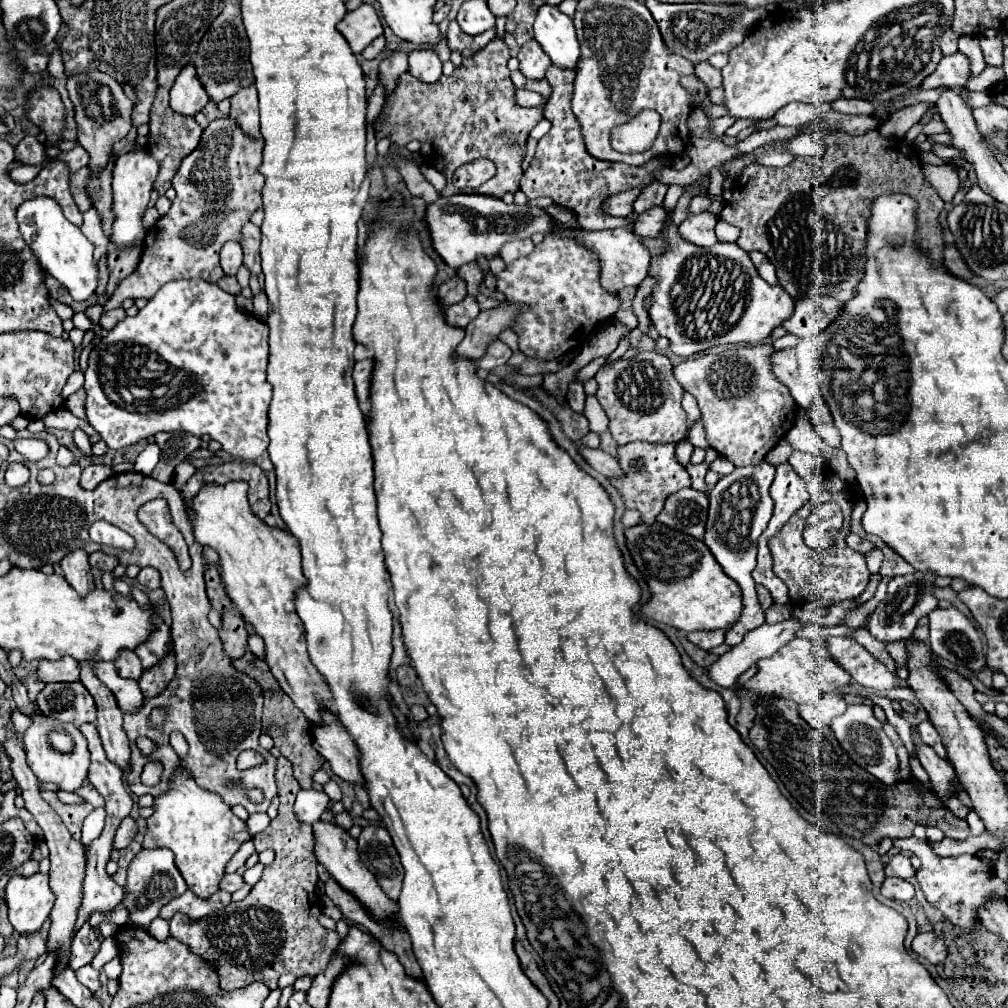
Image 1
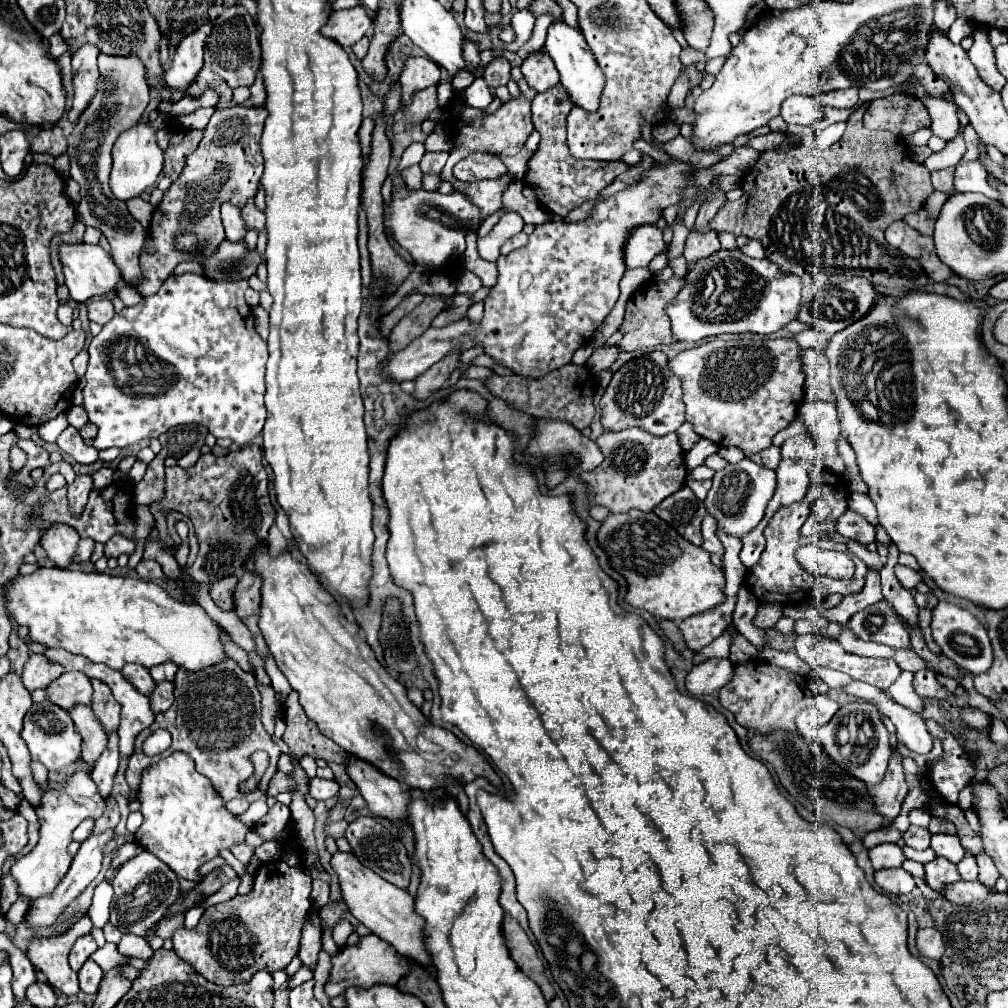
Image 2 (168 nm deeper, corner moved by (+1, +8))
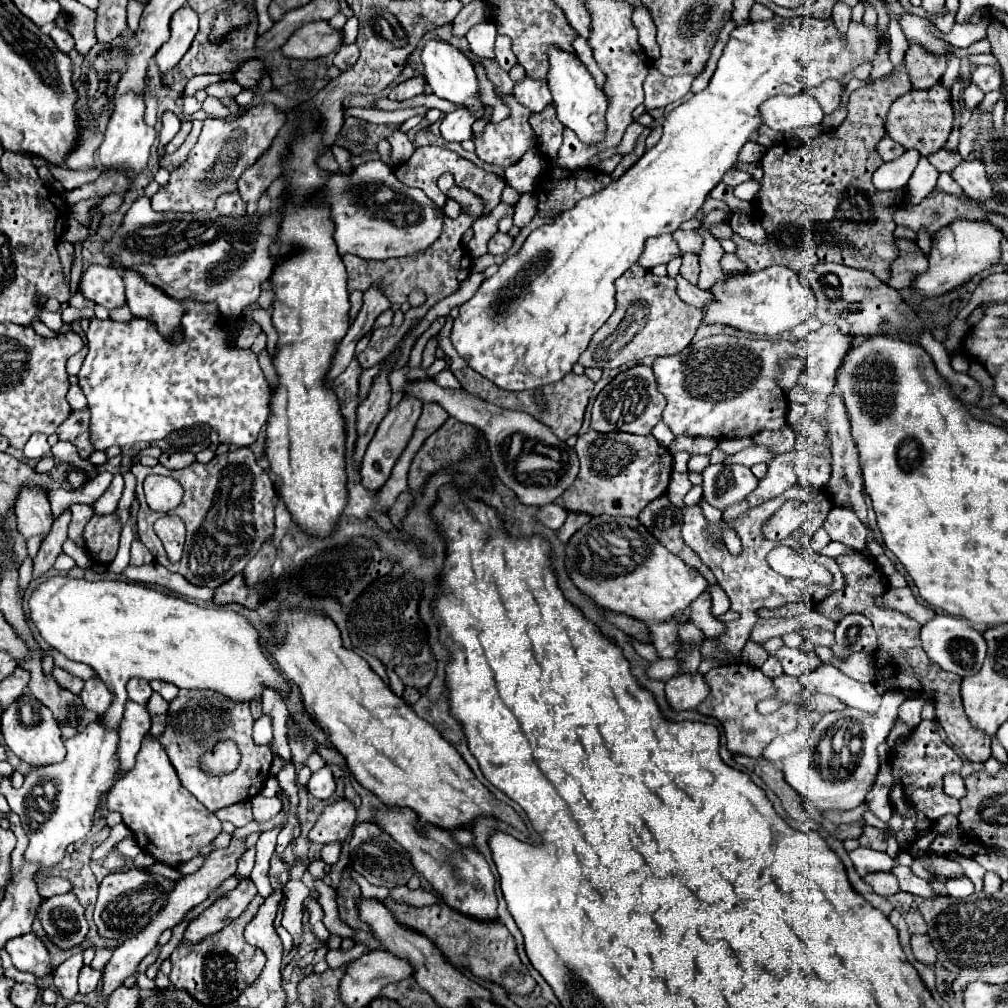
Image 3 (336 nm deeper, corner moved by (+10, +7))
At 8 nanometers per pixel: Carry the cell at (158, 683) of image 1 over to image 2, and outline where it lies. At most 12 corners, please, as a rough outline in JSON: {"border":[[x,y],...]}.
{"border":[[157,682],[149,694],[155,714],[165,712],[173,704],[173,684]]}

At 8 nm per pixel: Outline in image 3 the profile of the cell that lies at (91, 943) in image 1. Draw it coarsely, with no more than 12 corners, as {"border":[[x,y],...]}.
{"border":[[82,951],[54,971],[54,985],[64,999],[78,993]]}

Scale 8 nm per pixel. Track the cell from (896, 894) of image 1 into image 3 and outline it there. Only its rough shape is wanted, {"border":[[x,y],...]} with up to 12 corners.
{"border":[[870,873],[864,881],[882,897],[898,893],[892,873]]}

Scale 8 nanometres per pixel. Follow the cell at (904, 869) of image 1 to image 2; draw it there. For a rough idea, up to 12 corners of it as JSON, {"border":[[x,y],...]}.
{"border":[[897,844],[869,850],[875,870],[897,868],[905,860]]}

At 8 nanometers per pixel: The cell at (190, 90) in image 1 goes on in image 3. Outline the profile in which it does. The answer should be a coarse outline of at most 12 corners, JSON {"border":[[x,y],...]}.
{"border":[[188,5],[172,15],[170,39],[156,53],[162,73],[190,49],[198,15]]}

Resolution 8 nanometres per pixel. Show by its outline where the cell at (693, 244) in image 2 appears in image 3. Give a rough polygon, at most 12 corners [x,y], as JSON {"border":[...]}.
{"border":[[692,253],[682,255],[680,275],[698,283],[700,263]]}

